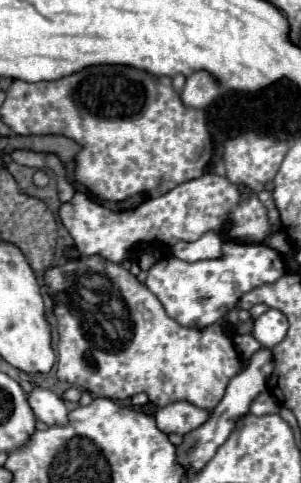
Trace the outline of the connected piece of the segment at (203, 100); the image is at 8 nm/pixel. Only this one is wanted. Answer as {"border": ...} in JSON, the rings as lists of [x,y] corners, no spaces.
{"border":[[[196,71],[186,79],[182,101],[188,107],[208,107],[220,95],[220,83],[208,71]]]}

